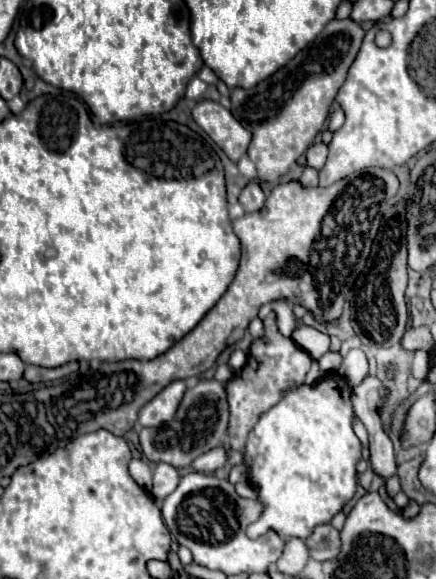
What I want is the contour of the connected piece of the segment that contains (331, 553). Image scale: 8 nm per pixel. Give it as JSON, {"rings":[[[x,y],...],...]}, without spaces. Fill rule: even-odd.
{"rings":[[[330,523],[316,527],[316,531],[312,531],[306,541],[310,557],[316,561],[334,559],[340,553],[340,533]]]}

